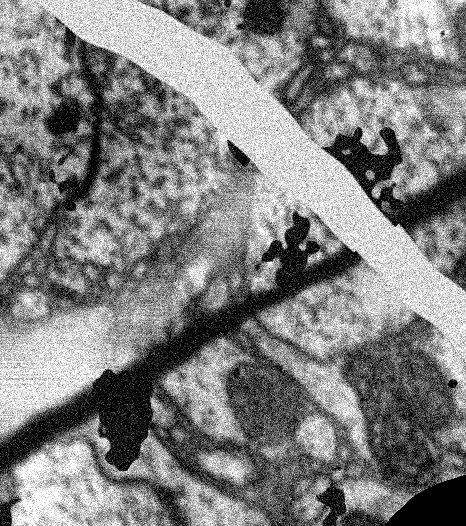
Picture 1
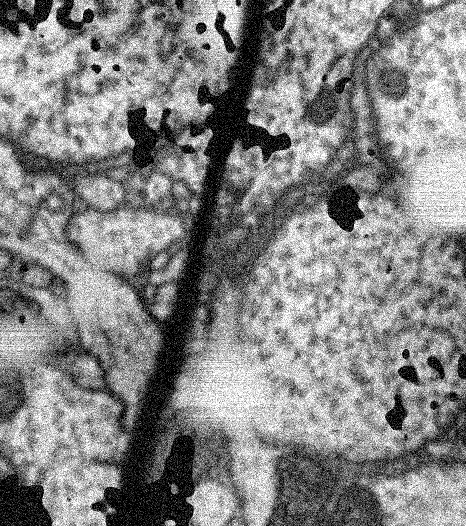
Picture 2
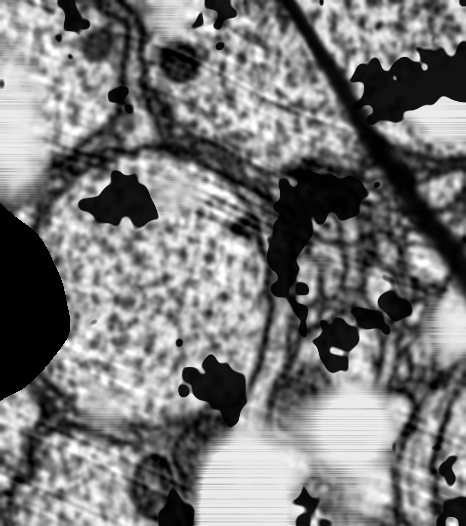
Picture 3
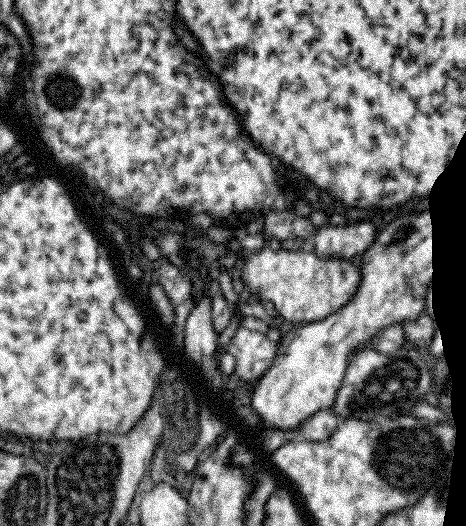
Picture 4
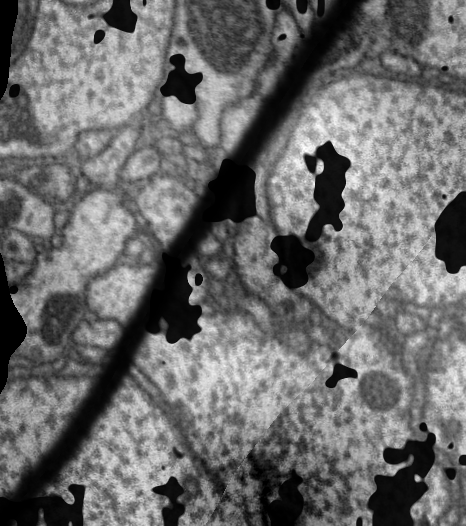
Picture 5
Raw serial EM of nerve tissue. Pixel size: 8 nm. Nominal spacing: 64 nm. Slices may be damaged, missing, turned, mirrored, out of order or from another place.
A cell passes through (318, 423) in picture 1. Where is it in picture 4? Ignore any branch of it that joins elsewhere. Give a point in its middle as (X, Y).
(164, 510)

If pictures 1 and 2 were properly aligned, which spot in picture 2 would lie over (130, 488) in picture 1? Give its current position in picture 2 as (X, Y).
(107, 478)

